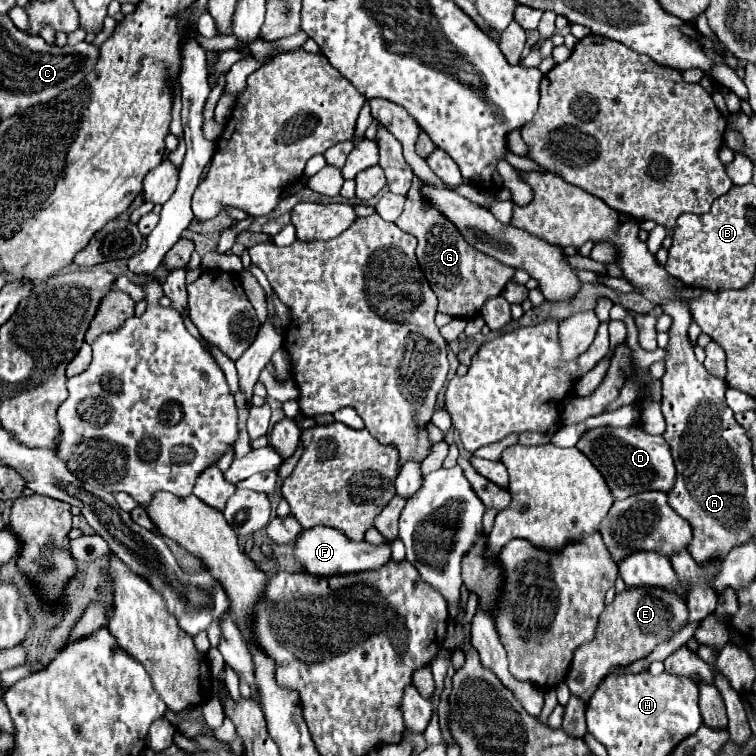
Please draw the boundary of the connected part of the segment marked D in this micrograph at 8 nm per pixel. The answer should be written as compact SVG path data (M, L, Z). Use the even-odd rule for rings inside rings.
M634 423L630 427L596 427L590 429L576 447L594 463L594 467L602 473L610 493L614 499L626 499L628 495L636 495L640 491L668 491L674 479L674 463L670 455L668 443L658 435L648 435L642 423Z

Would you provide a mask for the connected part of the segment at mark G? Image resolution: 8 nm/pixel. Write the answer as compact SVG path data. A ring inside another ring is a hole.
M416 179L410 187L410 193L406 197L406 205L402 215L396 219L396 225L414 235L418 241L416 247L416 257L418 263L424 271L424 277L428 279L432 291L438 297L438 311L448 313L452 317L462 317L462 319L474 319L480 315L482 305L498 297L504 289L504 285L510 281L514 271L510 267L504 267L502 263L496 263L496 259L472 249L460 231L448 223L436 209L428 207L424 201L420 201L420 179Z

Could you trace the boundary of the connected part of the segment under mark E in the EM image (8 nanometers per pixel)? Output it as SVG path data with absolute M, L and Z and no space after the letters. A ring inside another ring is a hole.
M626 589L616 595L616 599L606 605L604 613L600 615L596 639L580 647L570 663L568 675L564 683L570 689L570 695L578 697L580 701L588 703L590 695L598 689L598 683L610 675L614 667L630 665L638 659L644 659L658 643L670 639L678 633L686 623L686 601L678 599L660 589Z

